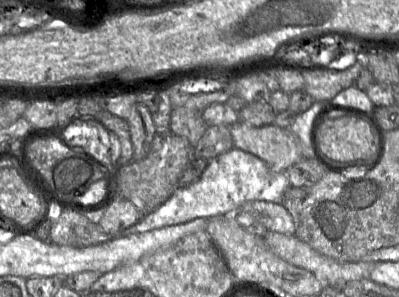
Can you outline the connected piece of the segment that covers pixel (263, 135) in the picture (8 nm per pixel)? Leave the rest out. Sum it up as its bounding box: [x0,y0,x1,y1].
[230,120,302,172]

